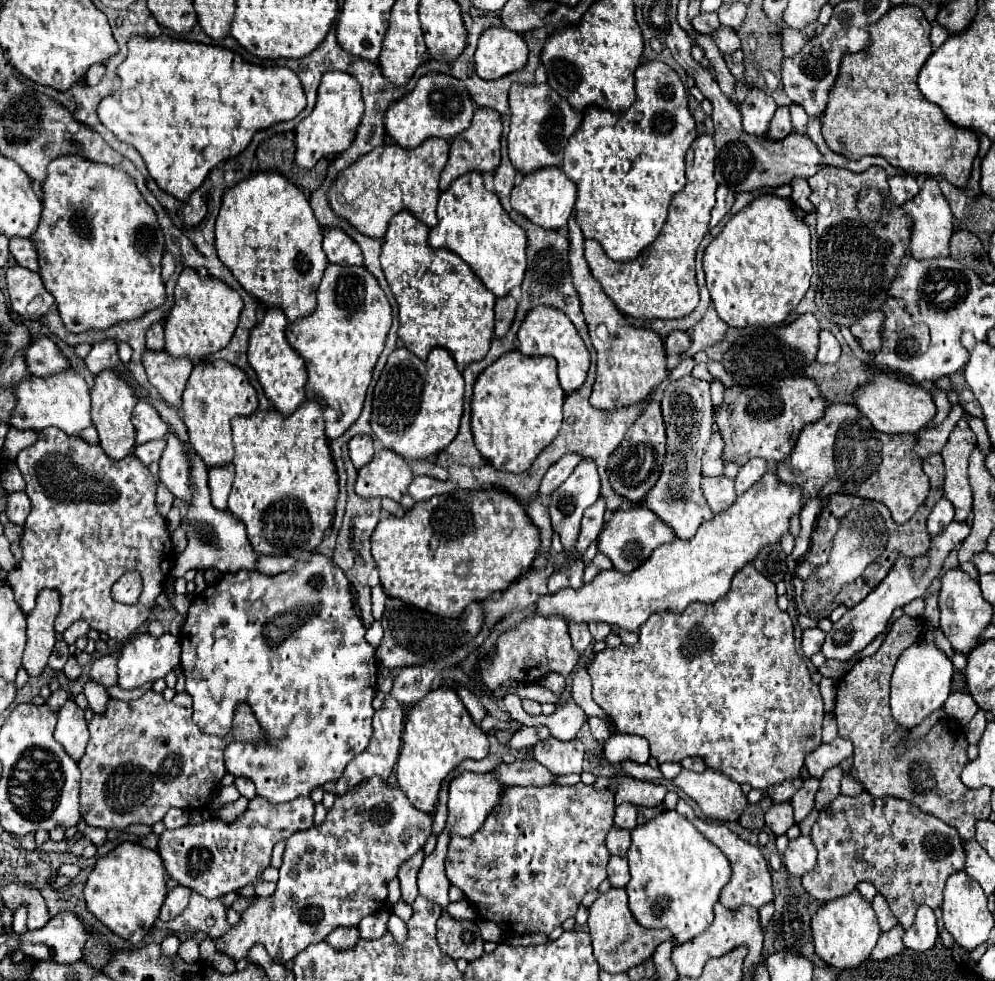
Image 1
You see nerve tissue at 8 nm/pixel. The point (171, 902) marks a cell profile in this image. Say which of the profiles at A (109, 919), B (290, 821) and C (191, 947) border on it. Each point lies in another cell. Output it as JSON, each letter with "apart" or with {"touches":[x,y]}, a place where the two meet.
{"A":{"touches":[161,905]},"B":{"touches":[185,886]},"C":"apart"}

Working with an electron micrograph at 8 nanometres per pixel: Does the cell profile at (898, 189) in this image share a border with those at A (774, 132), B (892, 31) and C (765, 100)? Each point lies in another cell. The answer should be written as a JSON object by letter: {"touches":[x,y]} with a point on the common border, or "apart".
{"A":"apart","B":{"touches":[911,175]},"C":"apart"}

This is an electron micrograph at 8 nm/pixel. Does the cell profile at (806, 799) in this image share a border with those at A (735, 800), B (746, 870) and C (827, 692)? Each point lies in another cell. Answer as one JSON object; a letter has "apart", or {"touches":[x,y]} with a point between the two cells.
{"A":"apart","B":"apart","C":"apart"}

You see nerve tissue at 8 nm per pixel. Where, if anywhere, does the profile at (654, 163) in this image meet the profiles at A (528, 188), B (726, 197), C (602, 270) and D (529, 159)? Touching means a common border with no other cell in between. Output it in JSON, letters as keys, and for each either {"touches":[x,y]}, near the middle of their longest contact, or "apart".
{"A":{"touches":[575,186]},"B":"apart","C":{"touches":[663,223]},"D":{"touches":[569,138]}}

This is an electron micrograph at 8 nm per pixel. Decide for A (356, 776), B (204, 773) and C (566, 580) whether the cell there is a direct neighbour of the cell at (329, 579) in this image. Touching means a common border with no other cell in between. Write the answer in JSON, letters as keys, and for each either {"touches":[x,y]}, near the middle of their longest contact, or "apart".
{"A":{"touches":[363,751]},"B":{"touches":[197,724]},"C":"apart"}

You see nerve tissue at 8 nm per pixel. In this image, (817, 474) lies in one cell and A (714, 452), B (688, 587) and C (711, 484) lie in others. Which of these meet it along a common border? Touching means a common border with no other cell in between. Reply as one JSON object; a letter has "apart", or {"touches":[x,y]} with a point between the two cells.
{"A":"apart","B":{"touches":[790,483]},"C":"apart"}

